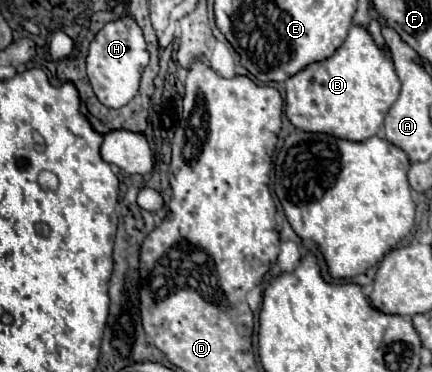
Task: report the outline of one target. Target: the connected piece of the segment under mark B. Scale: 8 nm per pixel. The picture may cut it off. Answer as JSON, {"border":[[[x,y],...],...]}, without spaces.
{"border":[[[351,26],[341,48],[327,60],[315,62],[285,82],[285,116],[303,132],[327,132],[341,140],[369,140],[379,132],[383,120],[399,96],[399,78],[393,60],[379,50],[369,32]]]}

